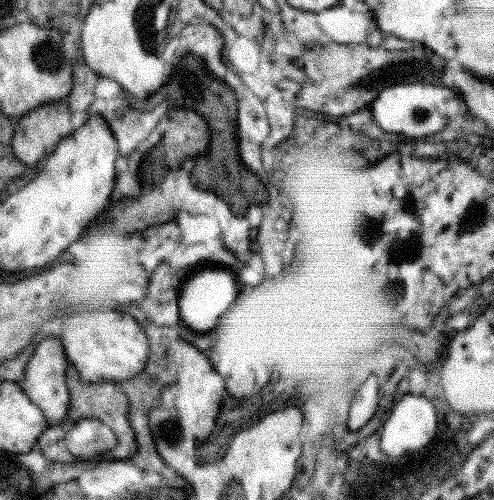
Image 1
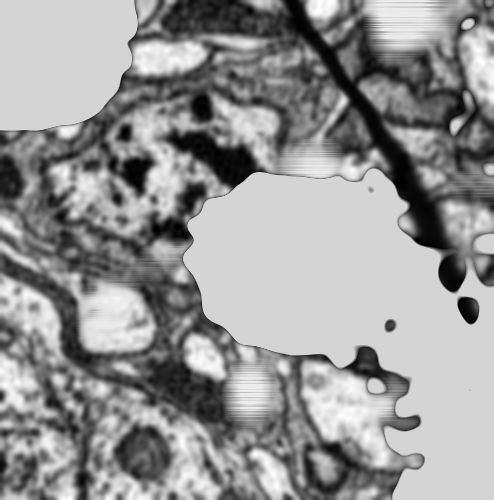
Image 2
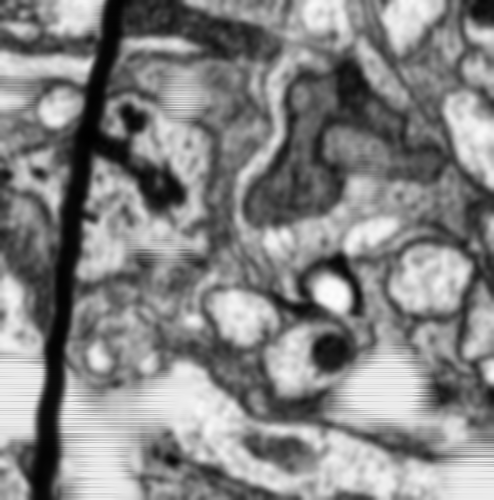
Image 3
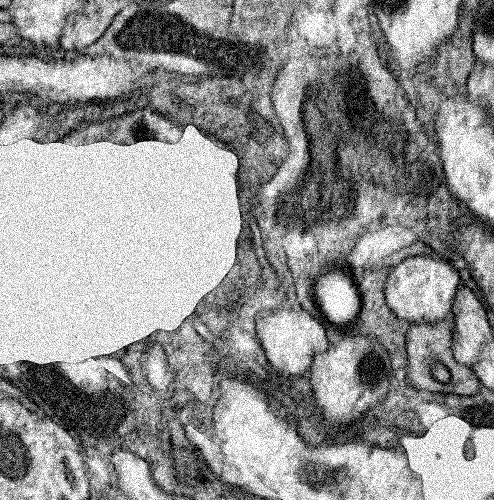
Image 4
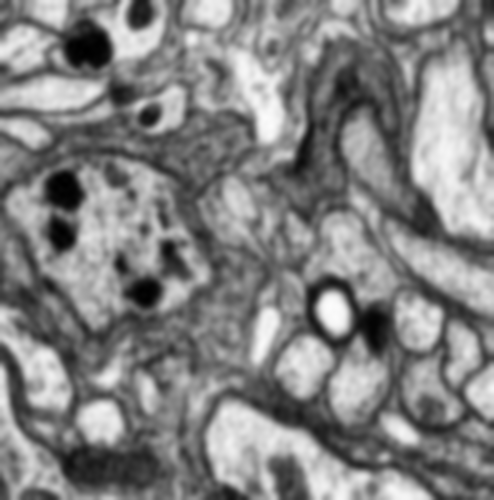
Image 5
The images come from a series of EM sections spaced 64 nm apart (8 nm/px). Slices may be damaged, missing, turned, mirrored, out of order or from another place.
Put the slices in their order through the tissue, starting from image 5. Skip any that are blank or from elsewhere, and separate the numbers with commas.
5, 1, 2, 4, 3

